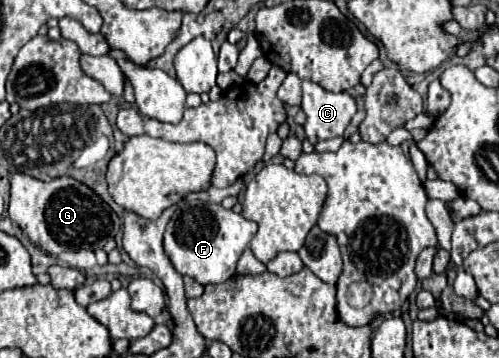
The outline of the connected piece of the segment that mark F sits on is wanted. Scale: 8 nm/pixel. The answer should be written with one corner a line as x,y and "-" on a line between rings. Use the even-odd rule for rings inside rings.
185,201
175,209
165,229
163,247
171,265
181,273
193,277
201,285
225,283
235,275
237,261
257,233
257,225
243,215
209,201

